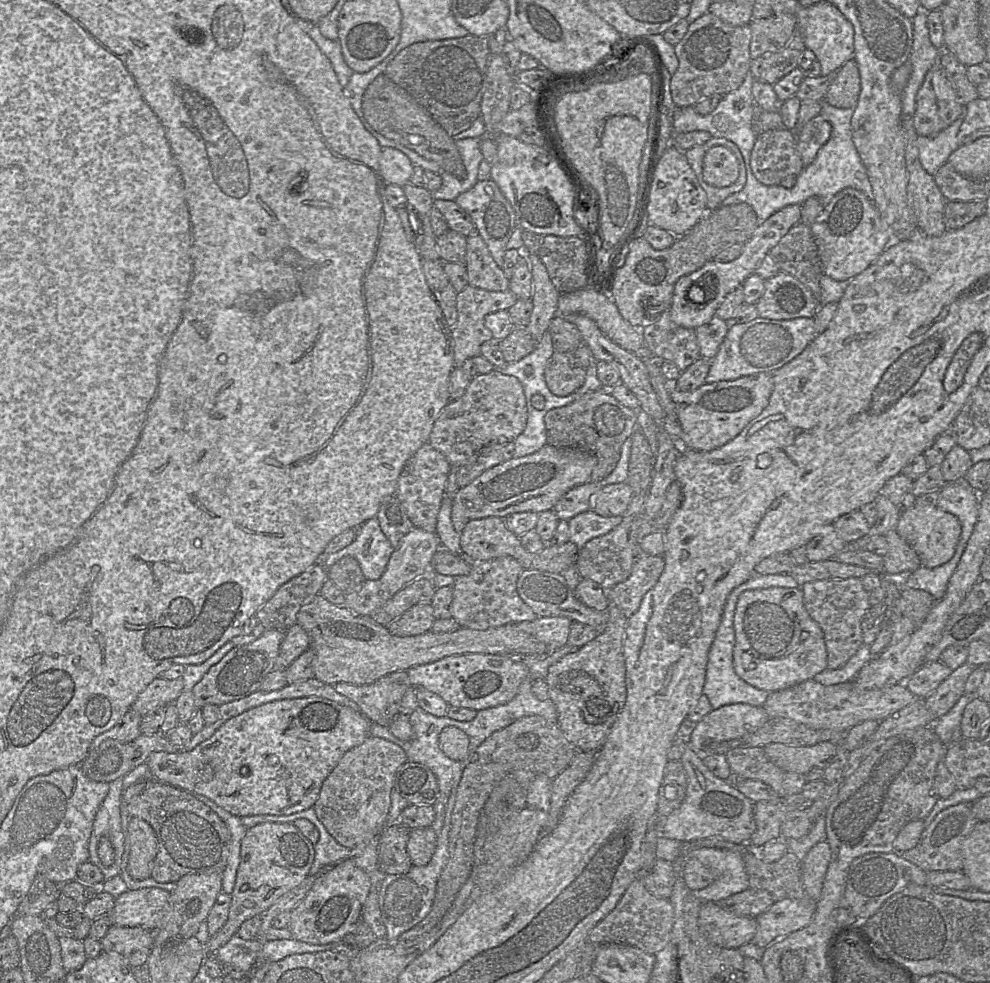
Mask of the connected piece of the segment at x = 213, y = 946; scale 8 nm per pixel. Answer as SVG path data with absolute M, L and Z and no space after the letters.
M264 822L247 829L241 842L240 864L237 869L235 886L231 895L231 905L227 921L219 932L210 937L206 945L208 953L215 953L237 933L240 925L269 909L285 893L301 884L309 875L309 870L314 861L314 845L293 826L293 823Z

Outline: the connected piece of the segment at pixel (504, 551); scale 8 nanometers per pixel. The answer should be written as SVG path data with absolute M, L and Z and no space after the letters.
M490 516L468 522L460 533L460 546L462 551L474 561L482 562L509 556L516 559L524 569L533 569L535 555L526 550L520 542L520 537L510 531L504 519L500 517Z

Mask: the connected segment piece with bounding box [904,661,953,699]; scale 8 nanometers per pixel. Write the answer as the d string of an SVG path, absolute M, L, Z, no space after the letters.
M940 661L923 663L904 684L916 698L925 699L948 678L952 671Z

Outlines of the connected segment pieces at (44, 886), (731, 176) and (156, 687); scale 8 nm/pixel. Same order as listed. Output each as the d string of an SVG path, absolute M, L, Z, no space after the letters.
M38 874L34 878L29 891L18 905L16 915L41 915L50 903L57 900L60 893L61 885Z
M714 146L703 159L704 181L716 188L733 185L739 177L739 166L735 155L724 146Z
M158 677L138 695L131 709L143 717L159 707L166 707L175 702L183 685L182 677L174 680Z

